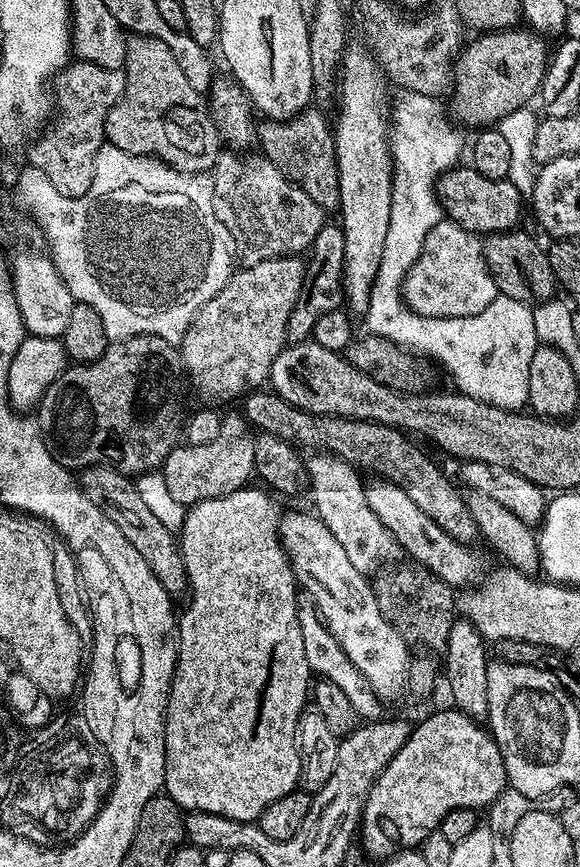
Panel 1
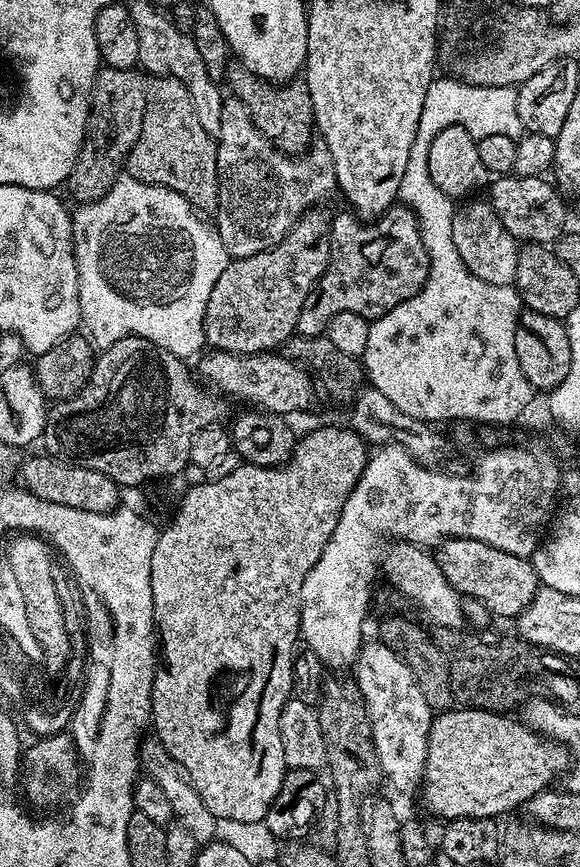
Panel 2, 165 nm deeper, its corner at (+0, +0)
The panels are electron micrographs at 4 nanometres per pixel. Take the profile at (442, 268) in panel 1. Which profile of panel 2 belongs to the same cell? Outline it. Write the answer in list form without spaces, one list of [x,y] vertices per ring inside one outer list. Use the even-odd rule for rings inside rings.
[[[469,199],[456,208],[452,223],[454,246],[458,246],[458,254],[462,254],[462,262],[466,262],[466,266],[470,270],[470,274],[474,274],[474,278],[482,278],[482,282],[490,282],[494,286],[515,285],[521,245],[516,237],[510,234],[510,230],[506,230],[506,226],[502,226],[502,218],[498,218],[491,203],[487,199],[476,199]]]

